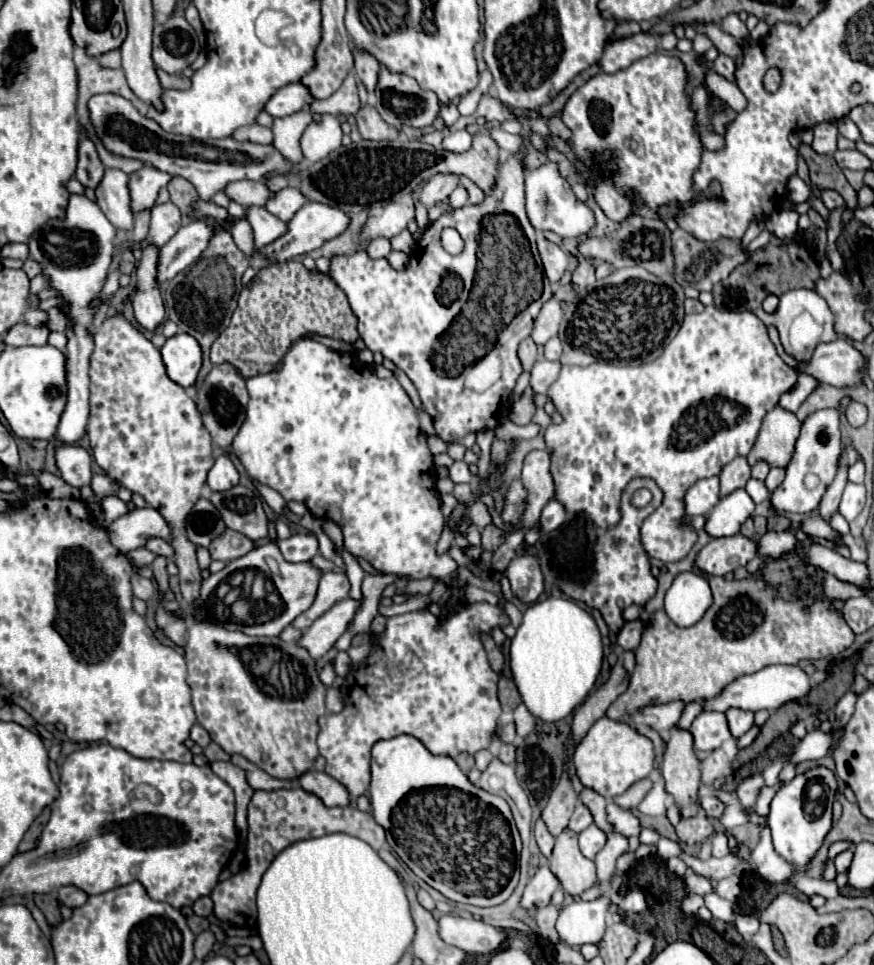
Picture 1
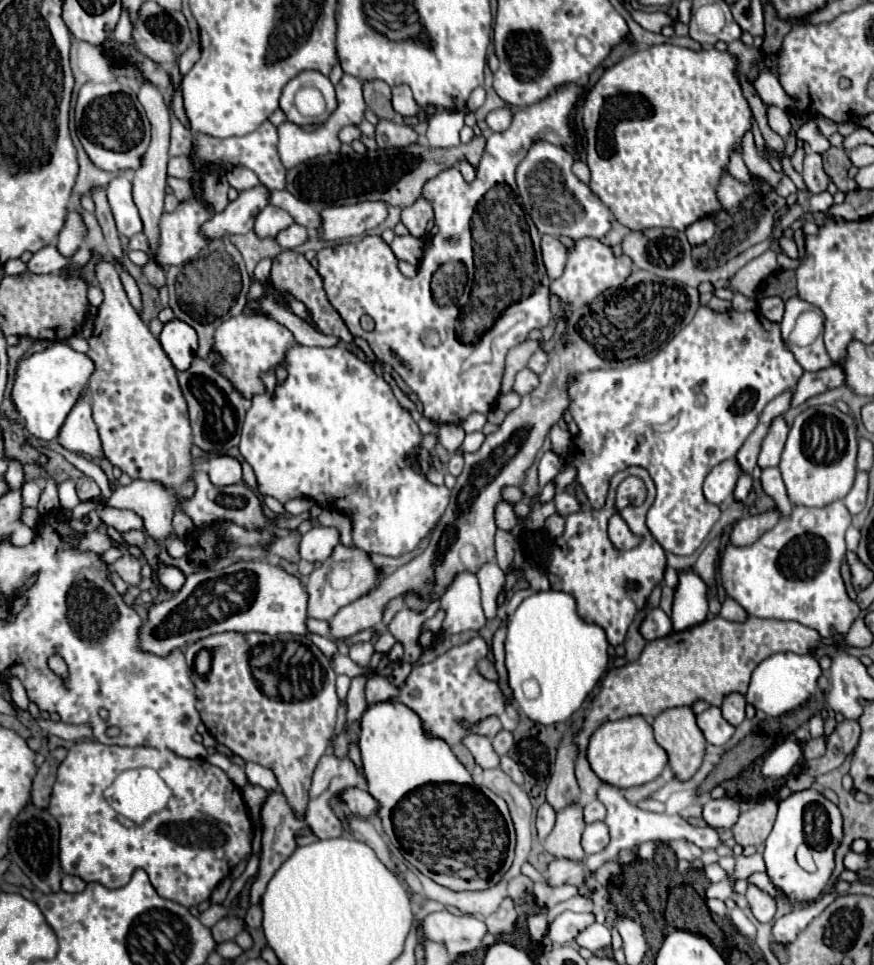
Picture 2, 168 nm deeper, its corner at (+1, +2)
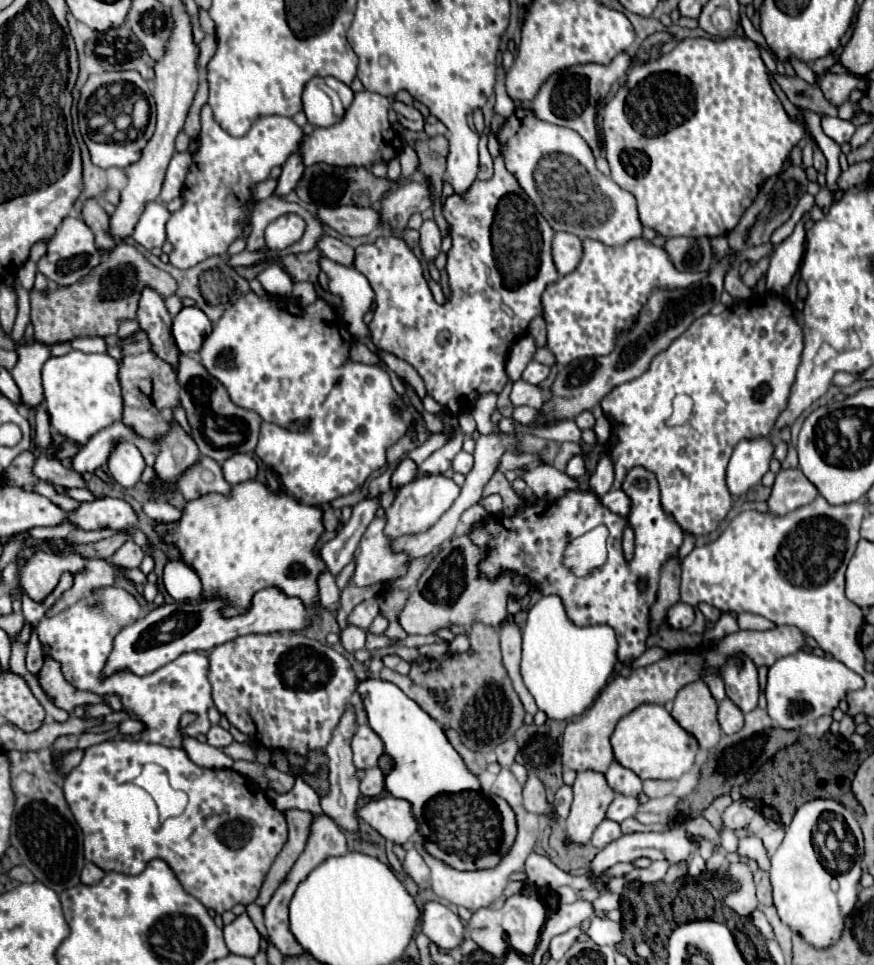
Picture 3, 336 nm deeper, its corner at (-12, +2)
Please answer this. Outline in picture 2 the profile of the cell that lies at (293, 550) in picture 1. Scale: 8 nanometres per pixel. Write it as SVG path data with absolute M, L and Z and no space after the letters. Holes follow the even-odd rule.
M313 527L301 539L299 545L301 559L309 563L323 563L327 557L331 557L337 543L339 543L339 531L335 527Z

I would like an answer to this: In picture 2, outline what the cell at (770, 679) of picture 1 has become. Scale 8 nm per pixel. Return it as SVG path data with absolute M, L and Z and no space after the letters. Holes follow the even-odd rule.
M775 653L767 657L751 675L747 703L755 709L765 711L769 717L781 717L797 707L801 707L815 691L817 679L823 675L821 665L811 655L797 655L797 653Z

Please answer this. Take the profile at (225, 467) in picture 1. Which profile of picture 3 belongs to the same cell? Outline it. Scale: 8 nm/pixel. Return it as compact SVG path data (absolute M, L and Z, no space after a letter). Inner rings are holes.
M236 453L230 459L226 459L222 463L222 469L224 469L224 479L230 485L240 485L240 483L252 481L256 477L256 471L258 471L254 457L242 455L242 453Z

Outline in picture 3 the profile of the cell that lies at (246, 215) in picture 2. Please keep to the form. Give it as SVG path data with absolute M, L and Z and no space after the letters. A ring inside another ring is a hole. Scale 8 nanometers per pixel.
M292 153L292 157L282 167L282 173L278 177L278 185L276 185L274 195L276 197L286 197L296 187L302 171L304 171L304 165L300 161L300 155L298 153Z

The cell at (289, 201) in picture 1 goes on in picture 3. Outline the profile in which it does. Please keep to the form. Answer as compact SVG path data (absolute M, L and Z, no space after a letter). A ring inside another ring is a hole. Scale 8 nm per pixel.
M296 213L282 215L266 227L266 247L284 249L296 243L304 235L304 229L306 229L306 221L300 215Z

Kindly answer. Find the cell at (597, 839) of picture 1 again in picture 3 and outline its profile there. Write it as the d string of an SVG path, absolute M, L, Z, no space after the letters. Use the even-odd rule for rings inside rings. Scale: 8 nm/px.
M604 819L604 821L602 821L598 827L596 827L596 831L594 831L594 835L592 835L590 843L592 843L594 847L602 849L604 845L608 845L608 843L616 841L620 835L622 835L622 831L620 831L620 825L618 825L616 821Z

